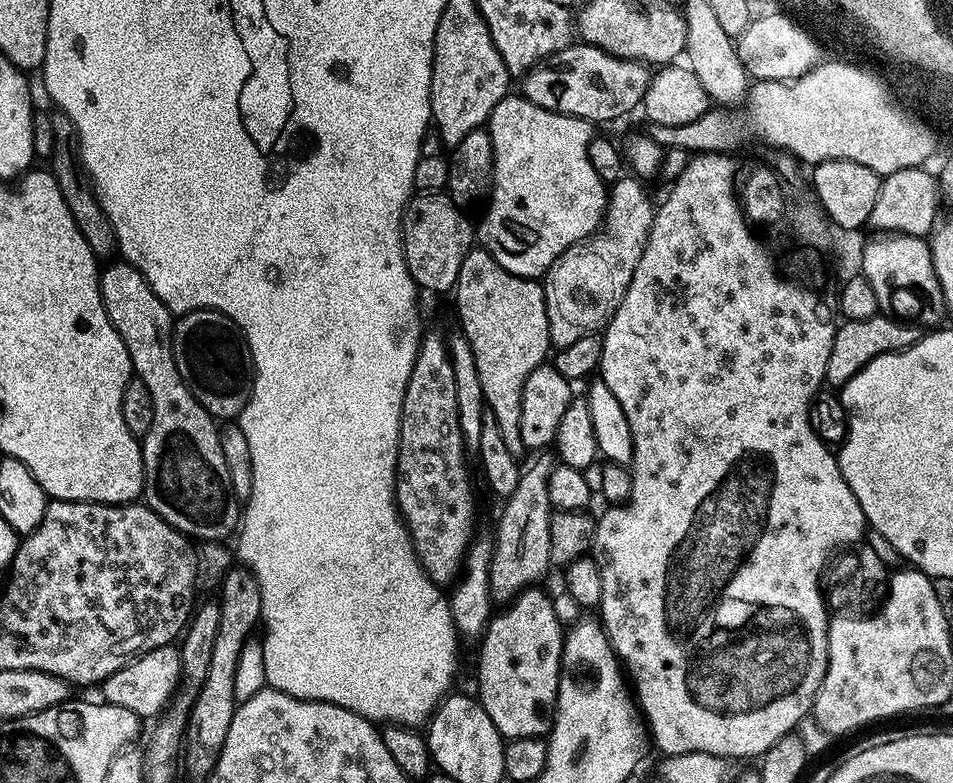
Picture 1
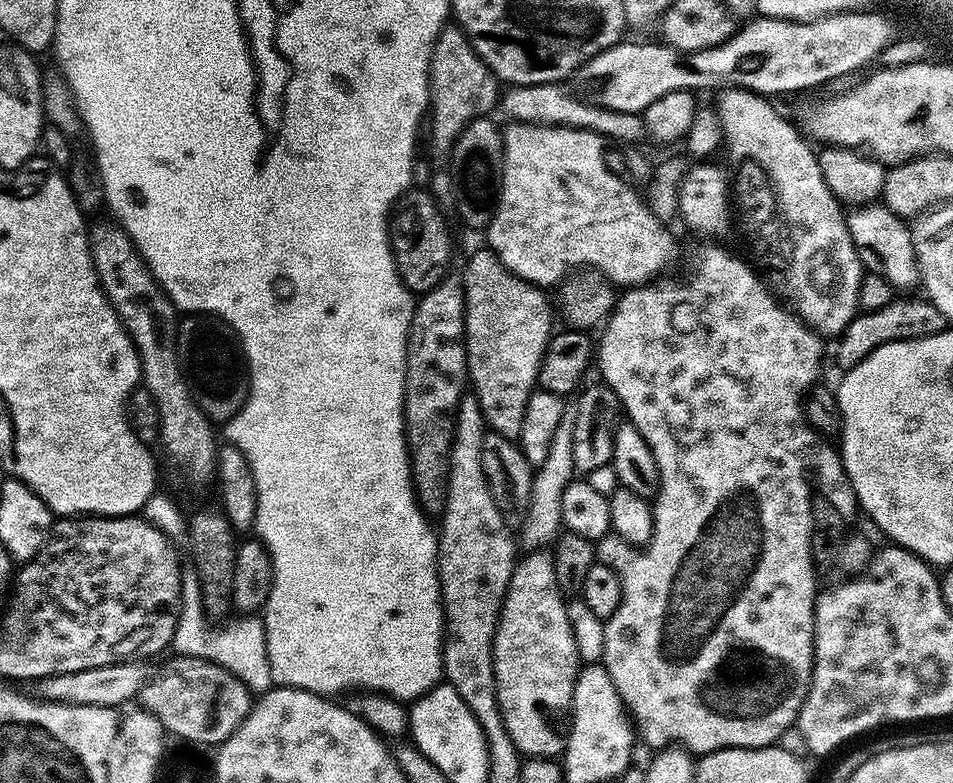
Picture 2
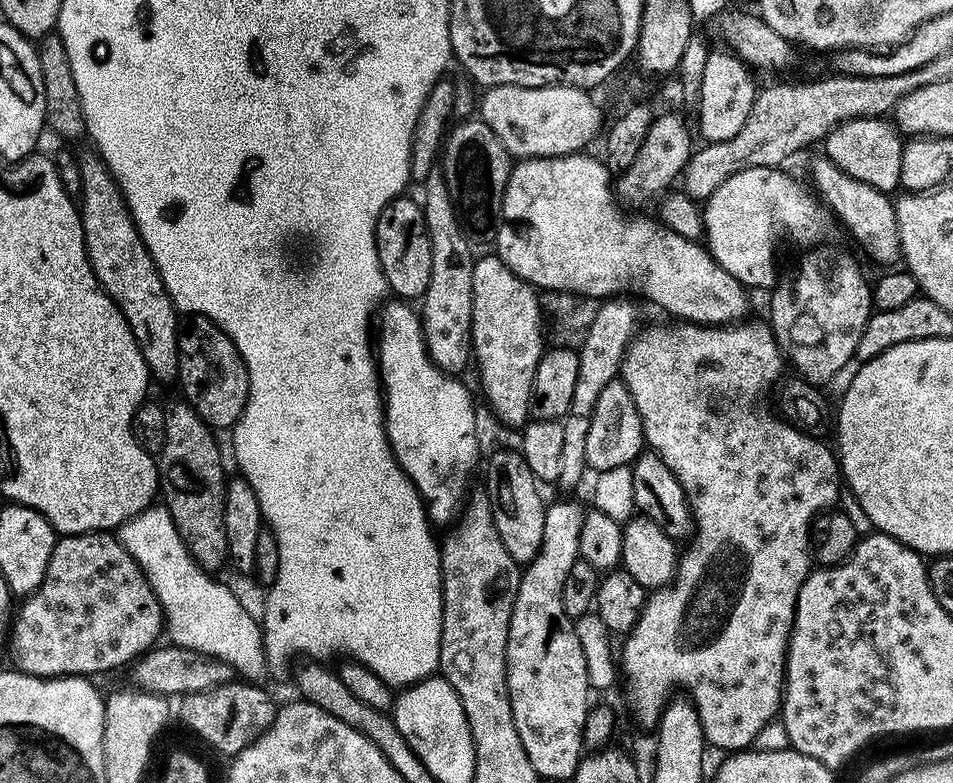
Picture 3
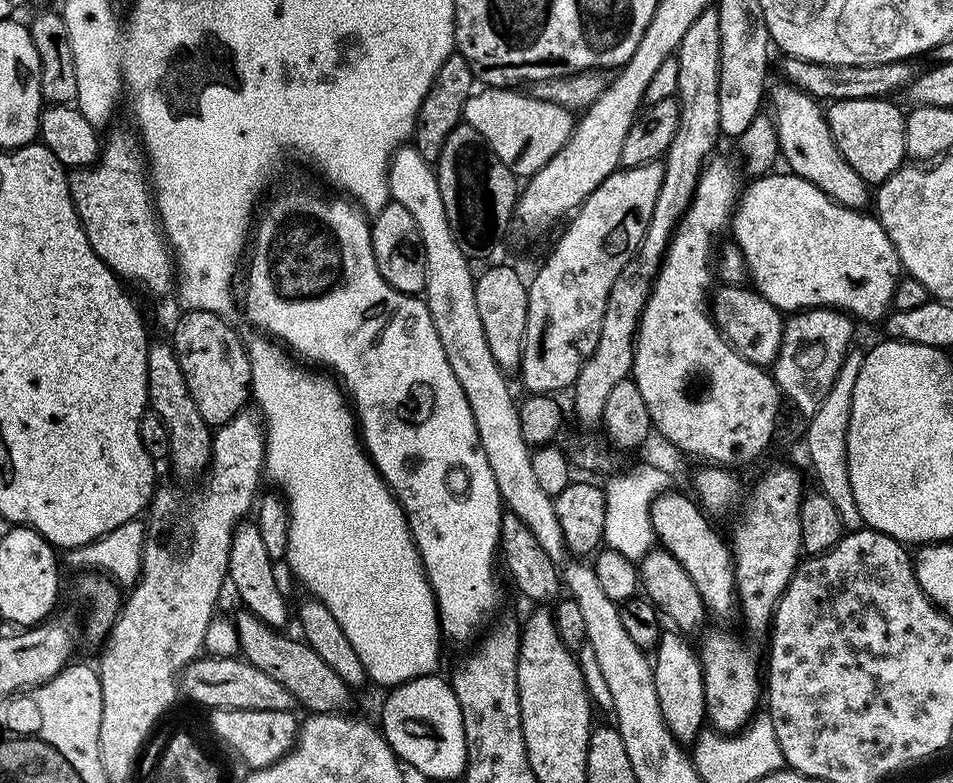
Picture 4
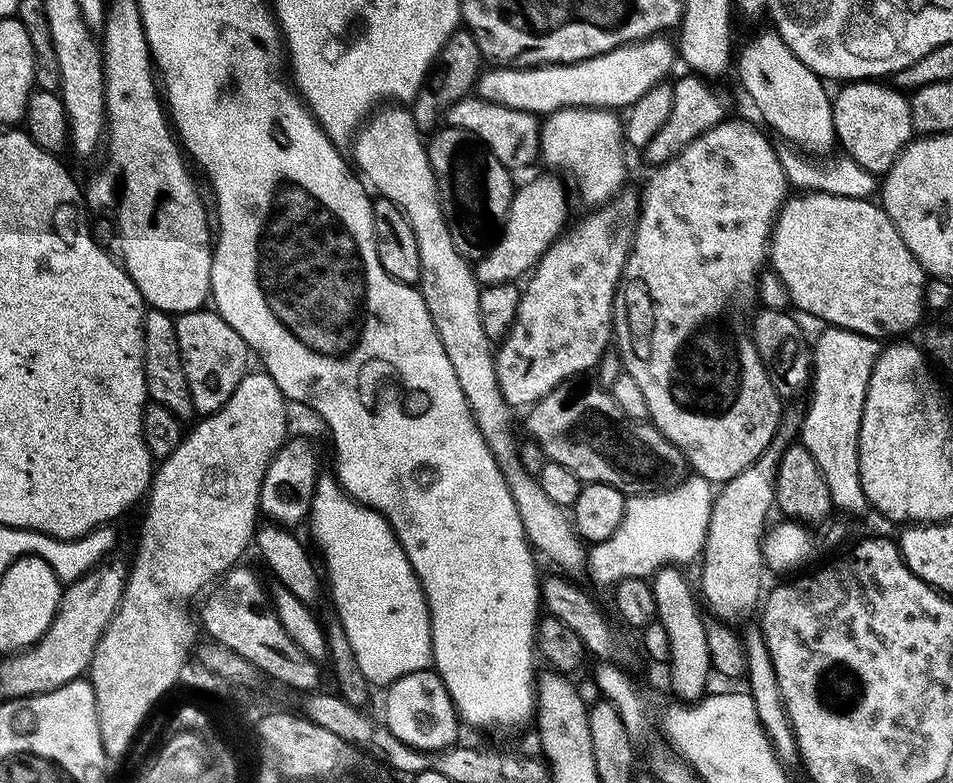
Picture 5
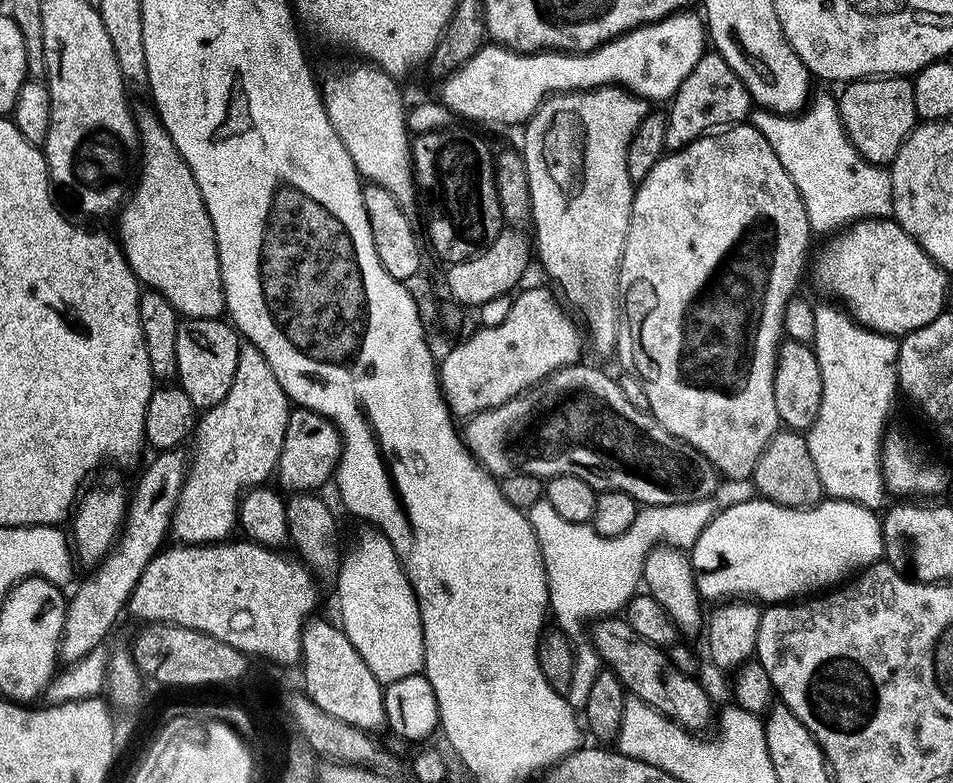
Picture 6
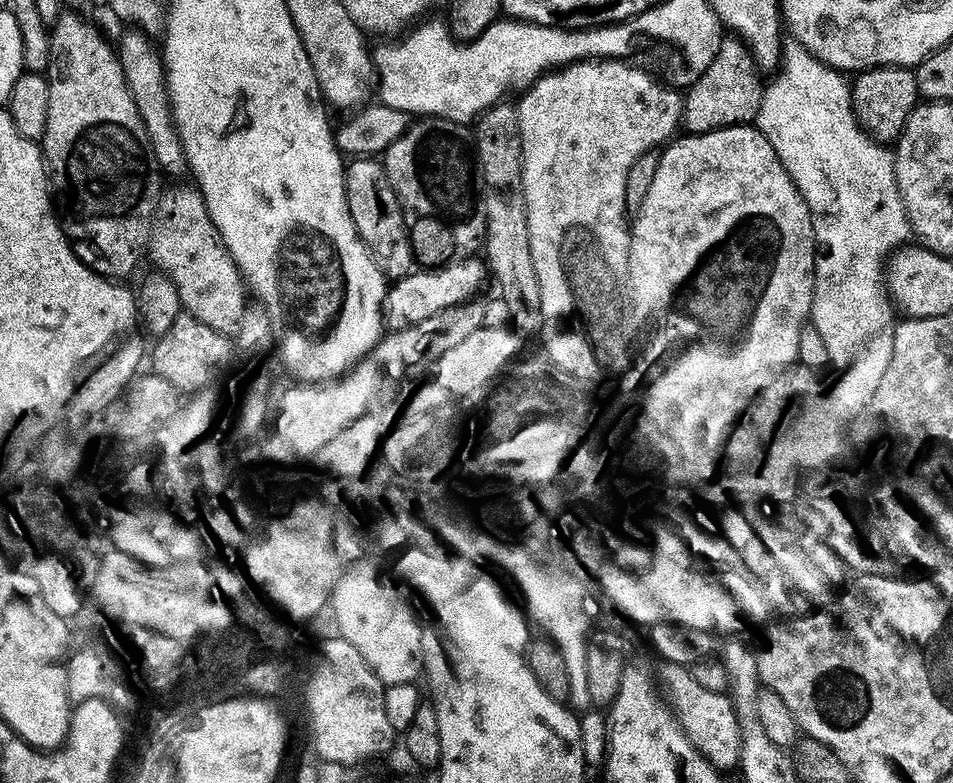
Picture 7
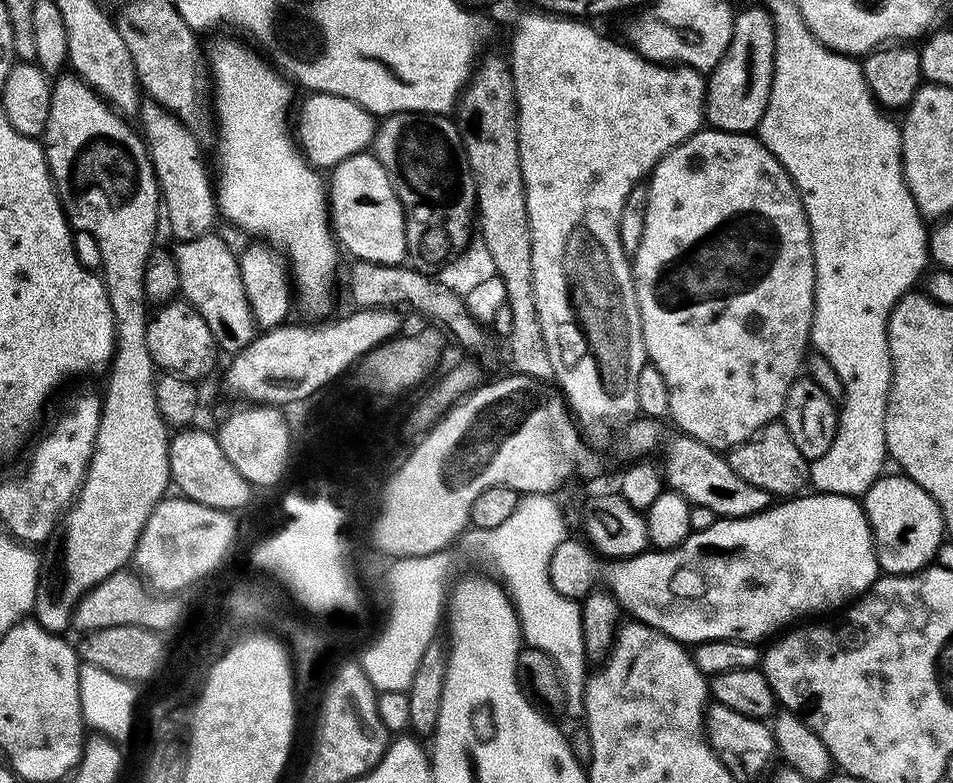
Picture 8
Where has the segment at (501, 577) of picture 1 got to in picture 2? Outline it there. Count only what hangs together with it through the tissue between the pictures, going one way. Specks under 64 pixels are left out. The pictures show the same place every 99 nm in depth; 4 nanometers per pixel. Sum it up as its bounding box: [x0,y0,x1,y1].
[518,411,577,550]

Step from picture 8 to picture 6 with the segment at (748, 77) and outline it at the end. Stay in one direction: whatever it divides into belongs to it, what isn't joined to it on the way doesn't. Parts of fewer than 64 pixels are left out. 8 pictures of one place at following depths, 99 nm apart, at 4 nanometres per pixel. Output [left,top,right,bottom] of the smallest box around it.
[666,51,753,149]

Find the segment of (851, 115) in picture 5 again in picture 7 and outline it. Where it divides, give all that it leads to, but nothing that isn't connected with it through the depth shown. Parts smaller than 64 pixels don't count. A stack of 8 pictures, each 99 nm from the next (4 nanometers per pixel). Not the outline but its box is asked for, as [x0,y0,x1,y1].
[850,68,920,144]

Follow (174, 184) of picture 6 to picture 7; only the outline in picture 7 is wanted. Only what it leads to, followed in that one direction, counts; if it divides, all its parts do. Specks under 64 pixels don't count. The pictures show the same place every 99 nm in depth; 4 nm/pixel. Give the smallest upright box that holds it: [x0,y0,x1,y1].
[150,186,246,334]

